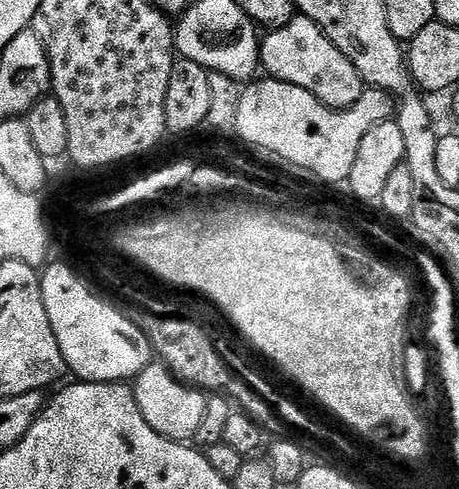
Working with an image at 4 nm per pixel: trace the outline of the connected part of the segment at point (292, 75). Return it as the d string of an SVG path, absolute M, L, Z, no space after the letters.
M296 16L283 26L276 26L264 33L259 48L259 60L262 69L270 77L293 84L297 88L305 88L321 104L331 110L346 110L354 107L365 89L363 78L353 68L349 56L325 36L325 32L313 20Z

